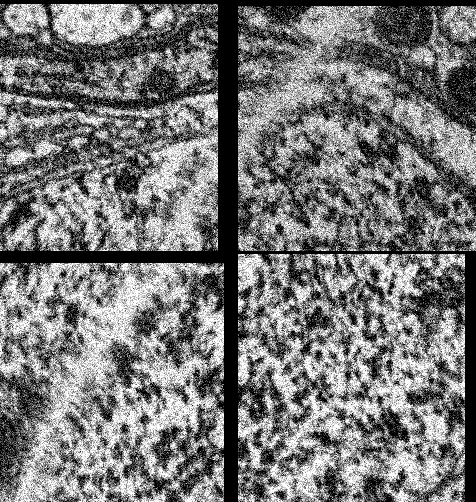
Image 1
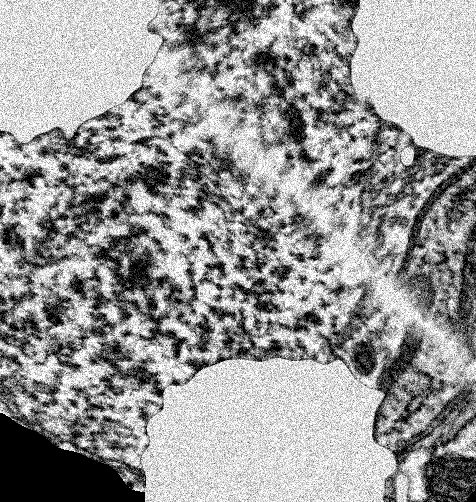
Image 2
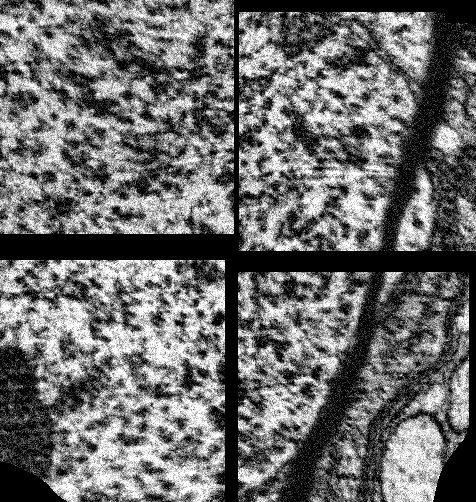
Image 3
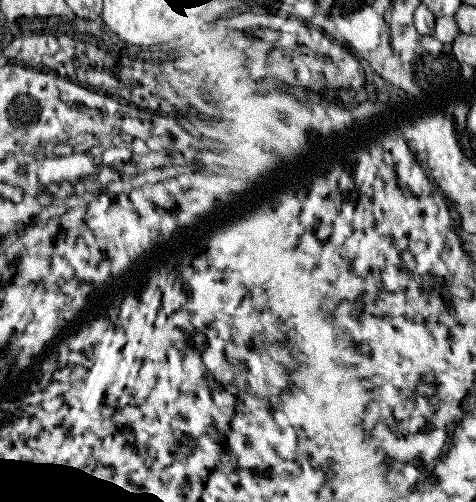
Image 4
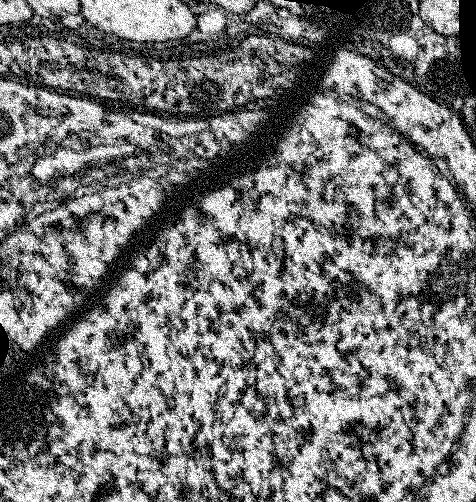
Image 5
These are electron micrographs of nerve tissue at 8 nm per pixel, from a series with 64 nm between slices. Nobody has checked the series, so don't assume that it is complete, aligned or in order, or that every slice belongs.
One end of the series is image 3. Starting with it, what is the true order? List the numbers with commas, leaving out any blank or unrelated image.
3, 5, 1, 4, 2

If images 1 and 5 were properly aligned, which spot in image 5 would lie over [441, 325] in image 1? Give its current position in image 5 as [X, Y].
[438, 318]

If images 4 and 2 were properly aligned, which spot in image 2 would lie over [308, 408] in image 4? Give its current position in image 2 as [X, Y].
[72, 251]

